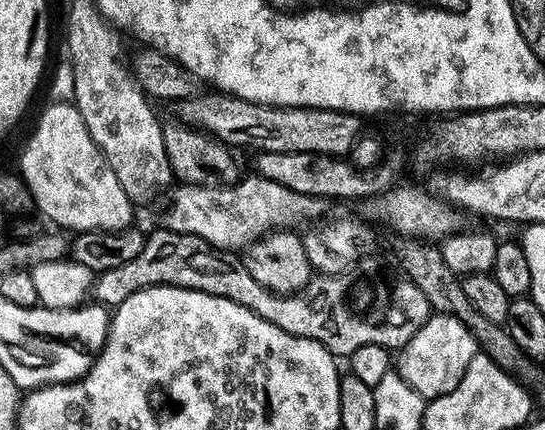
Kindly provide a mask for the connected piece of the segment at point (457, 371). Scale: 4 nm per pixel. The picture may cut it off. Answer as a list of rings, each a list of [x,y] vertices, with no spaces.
[[[431,314],[418,332],[399,352],[396,370],[403,381],[424,400],[429,401],[456,390],[470,363],[479,356],[479,345],[457,317]]]

